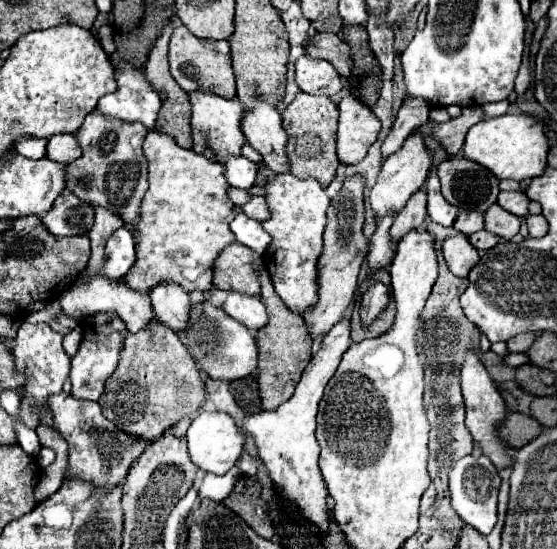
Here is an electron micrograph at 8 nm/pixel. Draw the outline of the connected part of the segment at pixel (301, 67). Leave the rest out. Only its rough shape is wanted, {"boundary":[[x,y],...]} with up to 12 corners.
{"boundary":[[300,56],[294,80],[306,94],[332,96],[342,80],[326,60]]}

